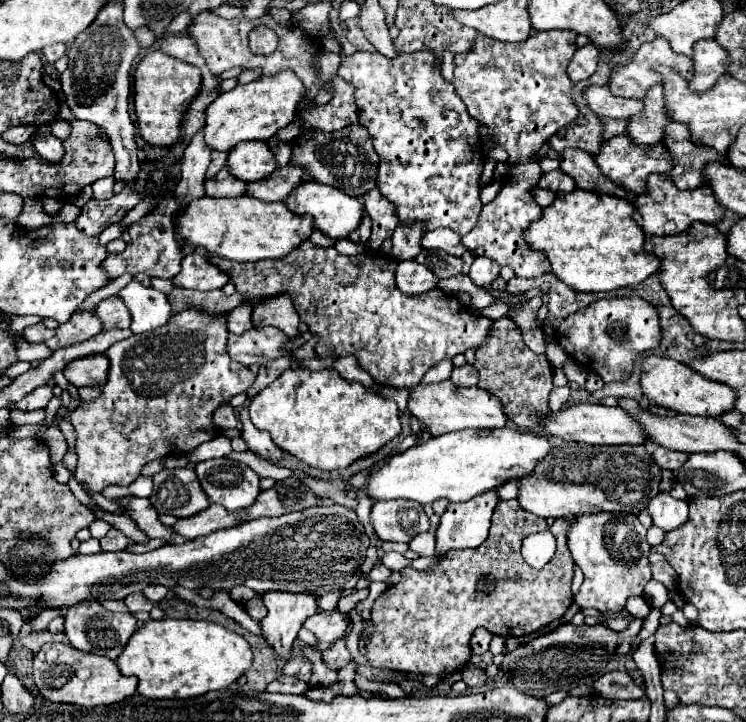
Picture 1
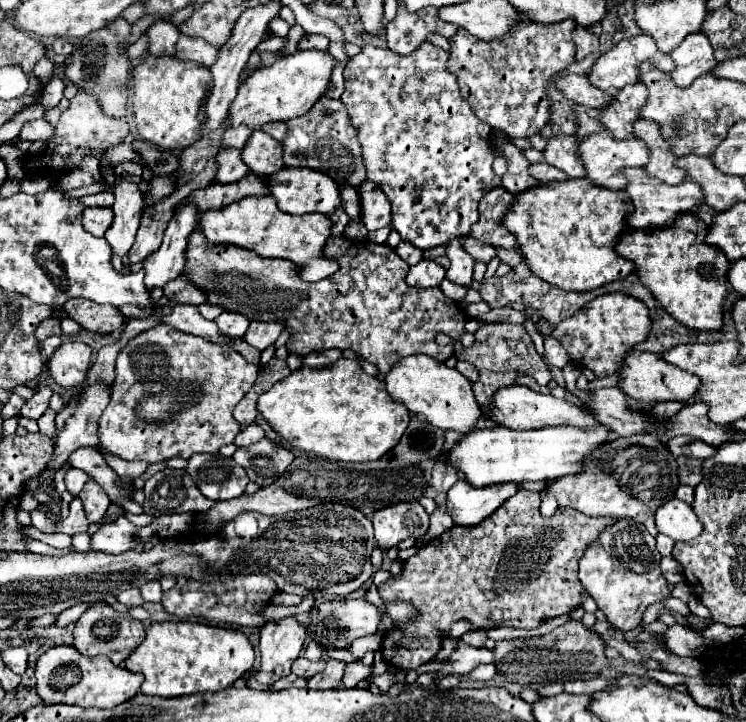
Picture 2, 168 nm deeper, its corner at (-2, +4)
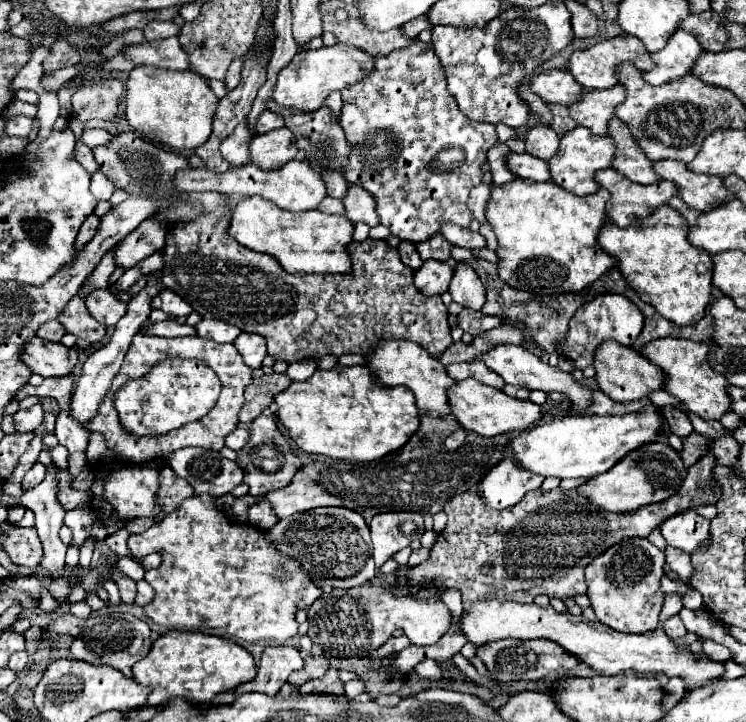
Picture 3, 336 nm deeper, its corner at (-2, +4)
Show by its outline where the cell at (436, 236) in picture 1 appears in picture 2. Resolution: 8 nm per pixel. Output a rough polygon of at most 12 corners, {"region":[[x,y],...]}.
{"region":[[464,238],[446,244],[452,266],[446,278],[470,288],[474,260],[462,246]]}

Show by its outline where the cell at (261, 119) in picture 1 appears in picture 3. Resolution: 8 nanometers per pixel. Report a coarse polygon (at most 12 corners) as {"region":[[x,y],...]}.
{"region":[[348,44],[298,52],[272,100],[318,110],[366,78],[374,56]]}

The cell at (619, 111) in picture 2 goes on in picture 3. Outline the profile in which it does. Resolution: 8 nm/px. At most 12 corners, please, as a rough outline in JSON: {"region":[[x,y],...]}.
{"region":[[620,84],[584,90],[570,104],[570,118],[606,136],[614,108],[624,100]]}

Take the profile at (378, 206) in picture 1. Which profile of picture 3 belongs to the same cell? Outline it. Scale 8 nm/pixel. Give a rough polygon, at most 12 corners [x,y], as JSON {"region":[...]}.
{"region":[[350,184],[342,204],[346,218],[378,226],[374,198]]}

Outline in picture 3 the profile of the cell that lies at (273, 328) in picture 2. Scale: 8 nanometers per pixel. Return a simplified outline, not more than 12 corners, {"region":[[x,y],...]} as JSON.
{"region":[[242,332],[234,346],[246,366],[260,368],[266,358],[266,338]]}

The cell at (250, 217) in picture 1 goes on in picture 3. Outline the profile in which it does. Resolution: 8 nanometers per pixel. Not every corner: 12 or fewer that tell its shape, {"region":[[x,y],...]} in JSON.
{"region":[[244,198],[228,234],[290,274],[352,270],[346,216]]}

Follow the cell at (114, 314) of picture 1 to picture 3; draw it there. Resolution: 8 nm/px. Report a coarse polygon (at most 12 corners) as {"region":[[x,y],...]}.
{"region":[[80,296],[66,304],[58,322],[66,332],[90,342],[106,336]]}

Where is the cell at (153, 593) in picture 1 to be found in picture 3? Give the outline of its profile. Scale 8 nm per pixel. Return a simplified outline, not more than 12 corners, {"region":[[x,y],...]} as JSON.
{"region":[[146,580],[138,582],[136,604],[152,600],[154,590]]}

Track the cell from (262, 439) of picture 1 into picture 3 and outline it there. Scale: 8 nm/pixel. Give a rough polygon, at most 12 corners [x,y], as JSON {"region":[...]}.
{"region":[[236,428],[226,438],[226,448],[238,452],[248,442],[250,432]]}

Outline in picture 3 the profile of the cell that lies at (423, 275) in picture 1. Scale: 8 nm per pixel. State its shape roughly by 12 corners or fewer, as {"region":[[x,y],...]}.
{"region":[[430,260],[414,284],[426,296],[444,294],[454,276],[448,262]]}

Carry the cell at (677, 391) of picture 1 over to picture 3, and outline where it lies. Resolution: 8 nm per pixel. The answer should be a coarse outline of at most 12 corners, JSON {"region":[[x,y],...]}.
{"region":[[606,340],[594,352],[598,388],[614,402],[646,398],[664,374]]}

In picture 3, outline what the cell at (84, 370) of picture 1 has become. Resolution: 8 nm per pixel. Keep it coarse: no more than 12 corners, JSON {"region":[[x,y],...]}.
{"region":[[36,336],[22,362],[42,378],[66,376],[78,350]]}

